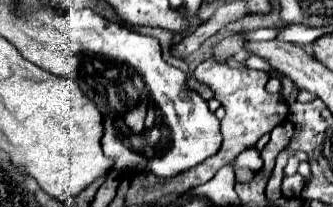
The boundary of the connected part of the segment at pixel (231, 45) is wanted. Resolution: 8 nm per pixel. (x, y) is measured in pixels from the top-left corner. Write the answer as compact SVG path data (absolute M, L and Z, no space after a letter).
M229 36L229 38L223 38L219 44L213 46L213 54L211 58L225 64L229 58L237 60L237 62L243 62L245 58L249 58L249 54L245 52L243 48L245 40L241 36Z

